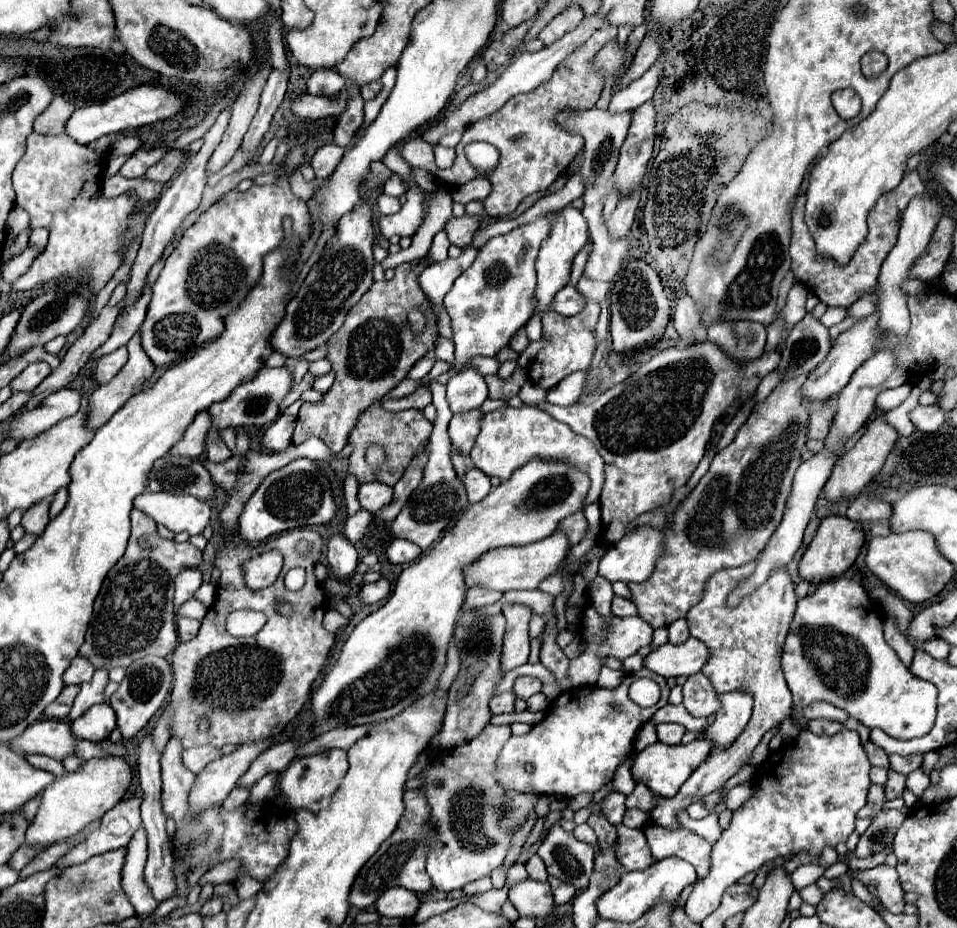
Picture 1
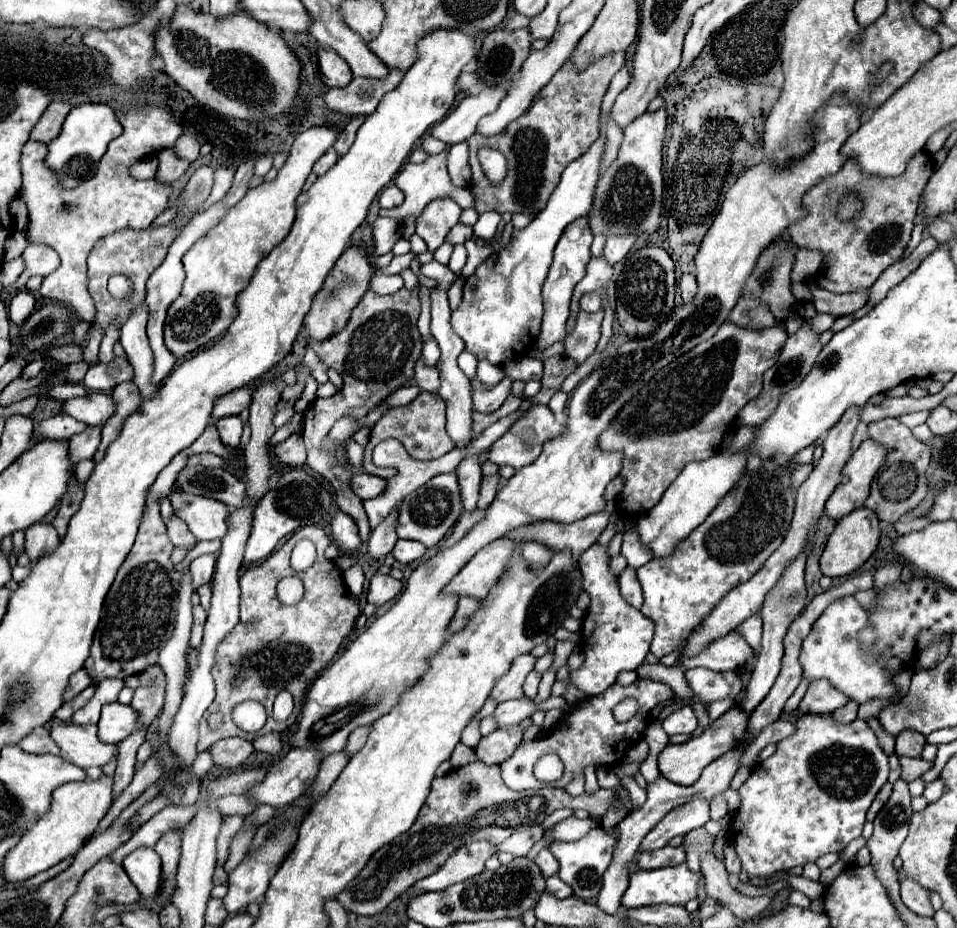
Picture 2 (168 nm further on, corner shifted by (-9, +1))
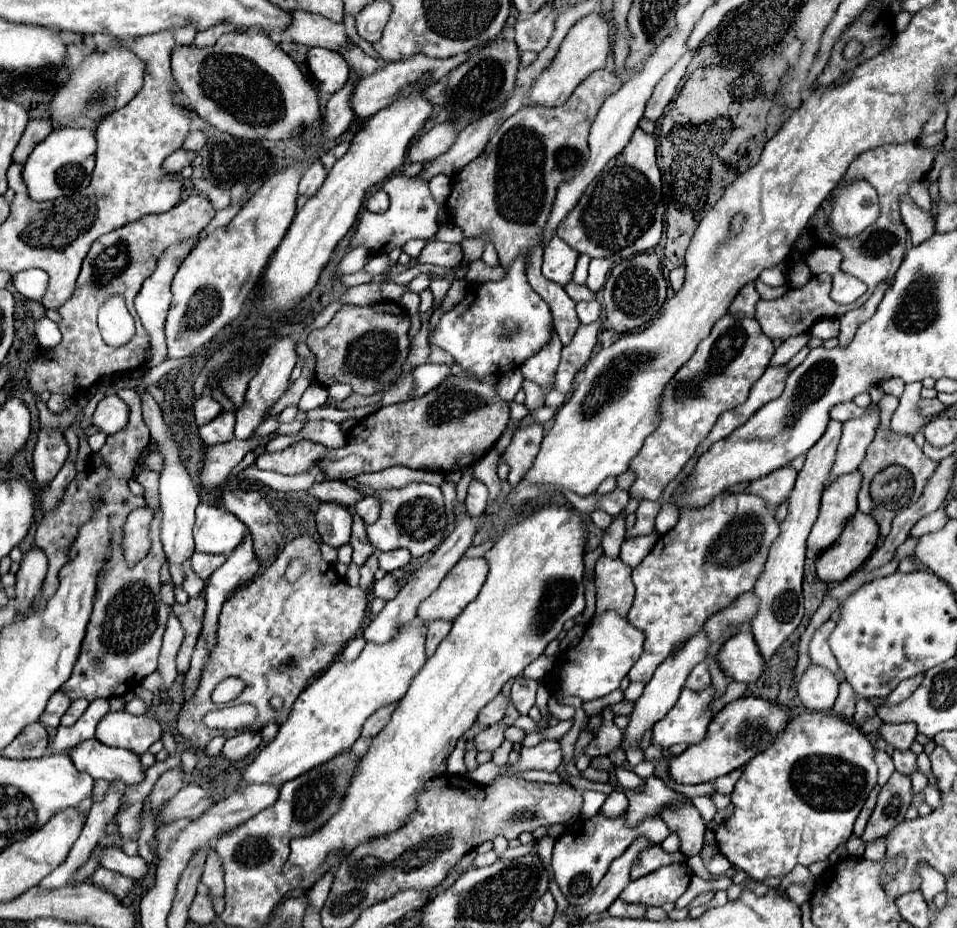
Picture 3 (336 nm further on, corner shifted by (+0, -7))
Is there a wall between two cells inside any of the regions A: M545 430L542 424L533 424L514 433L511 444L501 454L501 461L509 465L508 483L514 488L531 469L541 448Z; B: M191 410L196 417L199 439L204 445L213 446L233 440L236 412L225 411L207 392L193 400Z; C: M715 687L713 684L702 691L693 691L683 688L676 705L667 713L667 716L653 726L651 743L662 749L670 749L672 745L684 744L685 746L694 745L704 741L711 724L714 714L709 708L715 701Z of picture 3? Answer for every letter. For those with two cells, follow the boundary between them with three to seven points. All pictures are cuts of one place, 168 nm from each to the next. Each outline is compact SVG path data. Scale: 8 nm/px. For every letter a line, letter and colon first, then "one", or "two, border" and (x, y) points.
A: one
B: two, border (223, 409), (217, 416), (198, 427)
C: one

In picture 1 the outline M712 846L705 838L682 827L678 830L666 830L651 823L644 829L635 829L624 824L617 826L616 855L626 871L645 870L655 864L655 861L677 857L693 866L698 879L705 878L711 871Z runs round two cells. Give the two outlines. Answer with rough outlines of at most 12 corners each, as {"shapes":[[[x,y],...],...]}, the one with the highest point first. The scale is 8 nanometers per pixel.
{"shapes":[[[649,823],[644,834],[656,861],[680,858],[698,879],[711,871],[713,845],[682,827]],[[617,826],[616,855],[626,871],[655,864],[644,829]]]}

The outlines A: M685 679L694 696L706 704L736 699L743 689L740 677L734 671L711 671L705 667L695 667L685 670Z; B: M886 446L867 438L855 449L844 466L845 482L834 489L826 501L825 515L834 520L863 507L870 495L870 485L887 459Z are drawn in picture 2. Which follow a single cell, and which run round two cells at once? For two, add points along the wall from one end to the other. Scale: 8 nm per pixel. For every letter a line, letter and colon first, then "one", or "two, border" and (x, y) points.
A: one
B: one

